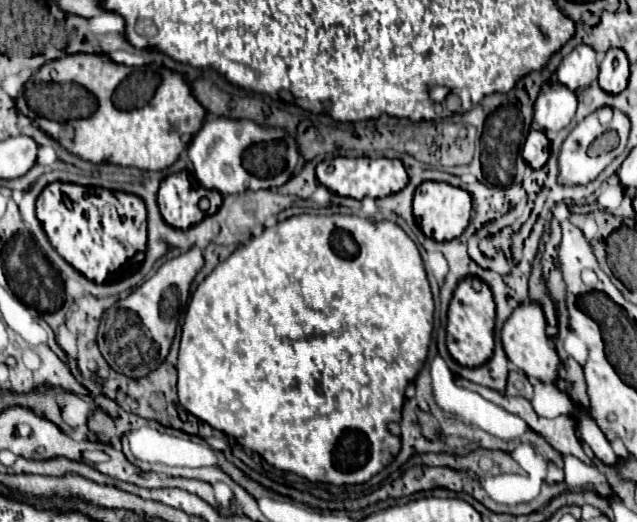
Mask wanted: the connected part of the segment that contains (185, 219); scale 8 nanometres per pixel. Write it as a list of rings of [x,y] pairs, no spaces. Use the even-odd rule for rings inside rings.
[[[176,172],[162,180],[158,190],[158,207],[162,218],[172,228],[188,228],[206,218],[200,210],[200,186],[192,182],[188,172]]]

